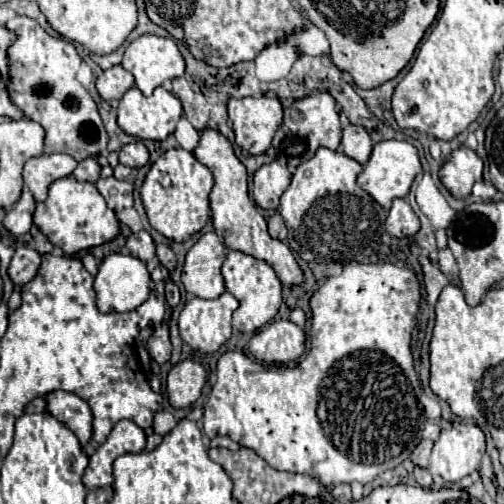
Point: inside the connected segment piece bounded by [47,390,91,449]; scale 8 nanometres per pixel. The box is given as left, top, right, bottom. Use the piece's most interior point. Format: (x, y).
(70, 409)

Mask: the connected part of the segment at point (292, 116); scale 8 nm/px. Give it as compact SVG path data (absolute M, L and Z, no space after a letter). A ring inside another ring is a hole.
M315 92L311 96L305 96L297 100L291 108L285 110L283 124L279 126L273 148L277 150L279 158L287 160L289 170L293 172L299 164L309 160L317 148L325 146L329 150L337 150L341 144L341 124L339 124L339 112L335 106L335 100L327 92Z

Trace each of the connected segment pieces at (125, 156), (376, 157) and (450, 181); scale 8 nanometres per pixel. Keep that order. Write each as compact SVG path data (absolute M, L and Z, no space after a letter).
M131 142L119 150L119 162L131 168L141 168L149 162L149 152L143 142Z
M383 140L373 146L371 158L367 166L363 166L363 172L359 174L359 186L365 192L369 192L375 198L375 202L379 202L385 210L389 210L393 198L405 198L409 194L409 188L417 174L421 174L421 162L417 156L417 148L409 142Z
M459 146L441 166L439 180L453 198L467 198L477 180L481 180L483 160L469 148Z

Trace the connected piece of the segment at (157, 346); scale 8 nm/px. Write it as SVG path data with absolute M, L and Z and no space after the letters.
M163 322L159 328L155 328L151 338L147 340L147 350L157 364L165 364L169 360L173 346L169 340L169 324L167 322Z

